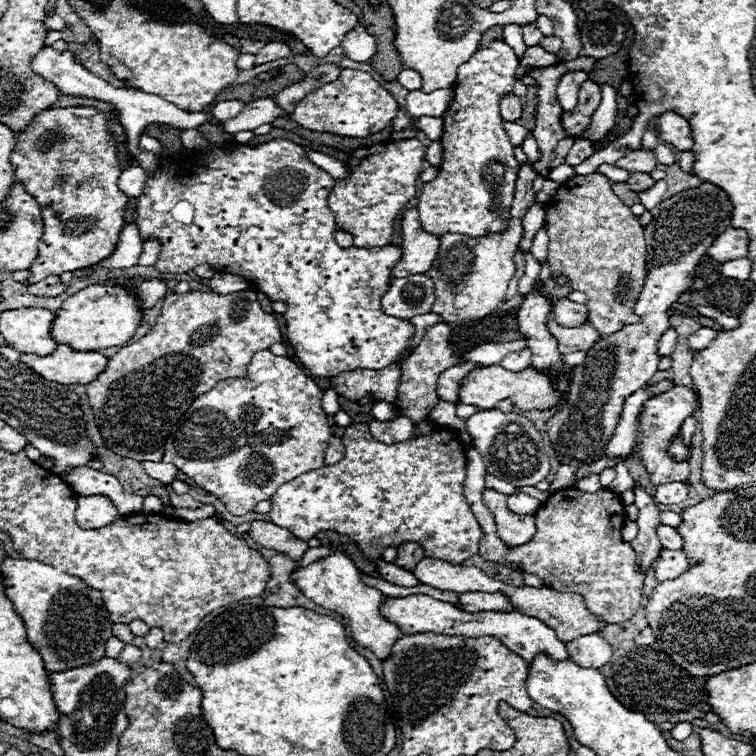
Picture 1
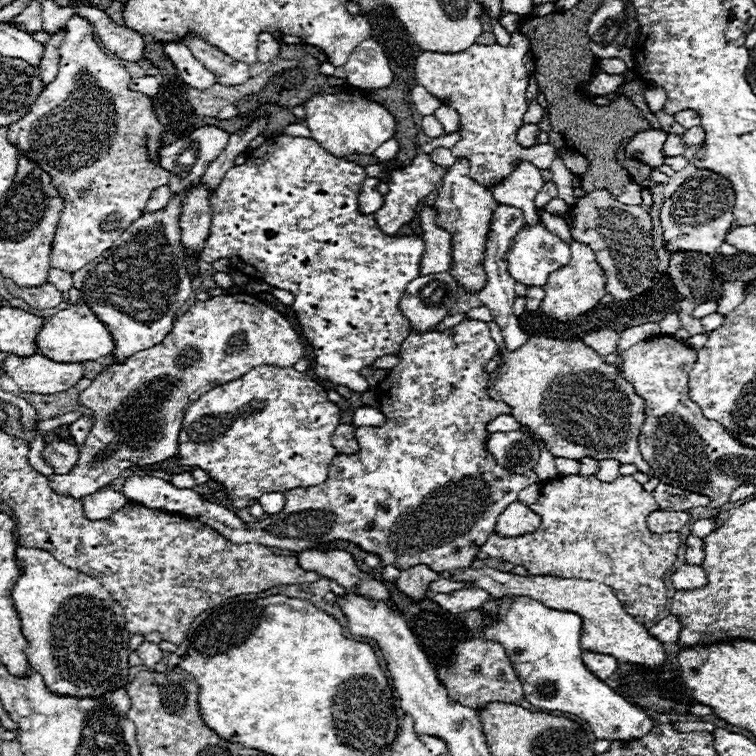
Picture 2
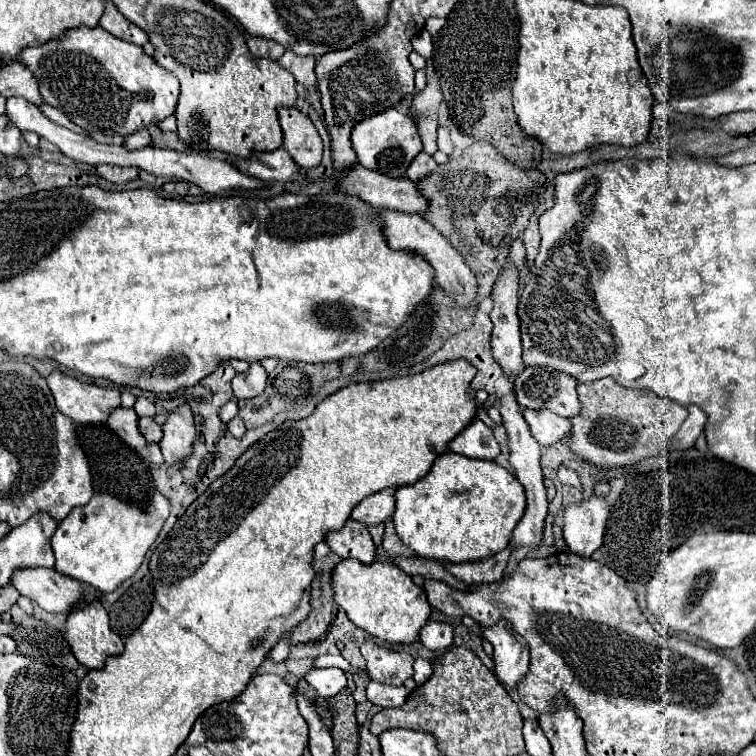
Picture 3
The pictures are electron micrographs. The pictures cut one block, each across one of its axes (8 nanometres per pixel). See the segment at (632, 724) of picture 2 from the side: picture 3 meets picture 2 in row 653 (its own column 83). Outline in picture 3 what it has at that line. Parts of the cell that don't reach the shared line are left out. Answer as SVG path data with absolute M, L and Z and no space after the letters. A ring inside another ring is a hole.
M160 492L150 496L148 512L140 510L136 504L114 498L112 494L94 494L86 506L76 506L52 536L52 550L56 556L54 568L60 574L96 586L100 592L112 592L136 574L168 516L170 502Z

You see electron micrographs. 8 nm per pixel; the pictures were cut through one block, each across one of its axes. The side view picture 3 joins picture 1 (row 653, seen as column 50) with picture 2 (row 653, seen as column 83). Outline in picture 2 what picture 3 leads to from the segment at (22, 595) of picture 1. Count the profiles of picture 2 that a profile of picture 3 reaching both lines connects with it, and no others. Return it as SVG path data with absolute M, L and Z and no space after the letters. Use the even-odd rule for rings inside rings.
M16 548L20 578L12 590L12 602L20 616L20 628L28 640L28 664L38 672L50 692L70 696L102 696L110 688L128 684L128 638L122 608L110 598L98 580L60 564L50 552L34 548Z

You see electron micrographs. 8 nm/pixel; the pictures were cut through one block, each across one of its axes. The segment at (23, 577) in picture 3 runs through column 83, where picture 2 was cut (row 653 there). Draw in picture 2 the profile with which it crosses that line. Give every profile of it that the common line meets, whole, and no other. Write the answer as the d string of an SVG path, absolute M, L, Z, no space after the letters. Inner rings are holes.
M582 652L582 660L586 664L586 668L590 668L590 672L594 672L600 680L606 680L614 674L614 670L618 668L616 658L608 656L608 654L598 654L598 652Z

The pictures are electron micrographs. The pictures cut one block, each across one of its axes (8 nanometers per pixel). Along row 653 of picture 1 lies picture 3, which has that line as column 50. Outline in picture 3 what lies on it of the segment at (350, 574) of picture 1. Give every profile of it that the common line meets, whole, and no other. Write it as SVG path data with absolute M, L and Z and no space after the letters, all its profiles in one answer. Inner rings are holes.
M60 370L48 376L48 388L54 394L56 406L76 424L106 422L108 414L120 406L118 390L80 382Z

